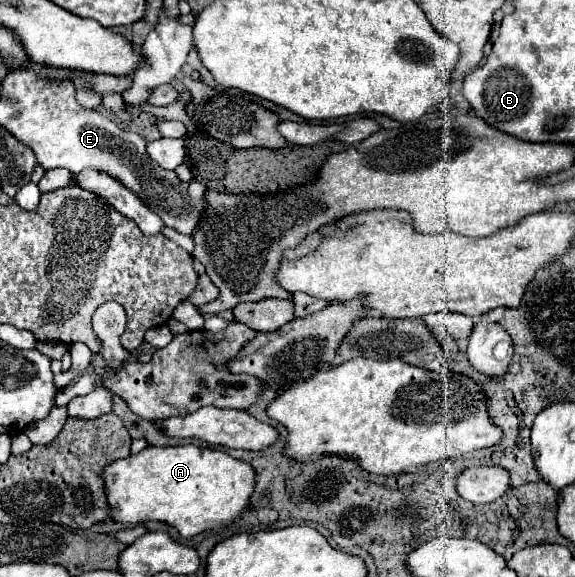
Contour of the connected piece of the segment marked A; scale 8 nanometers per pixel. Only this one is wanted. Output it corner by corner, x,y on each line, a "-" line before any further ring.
194,444
186,446
148,446
138,454
132,454
124,460
110,464
104,470
108,504
112,506
112,518
122,524
142,524
148,520
160,520
174,526
184,538
192,538
206,530
220,530
228,524
242,518
242,512
248,508
250,496
256,486
256,472
244,460
236,460
222,450
200,448

